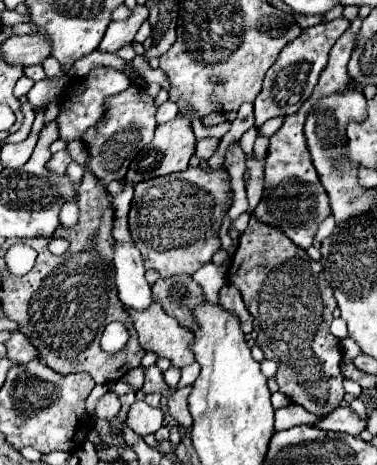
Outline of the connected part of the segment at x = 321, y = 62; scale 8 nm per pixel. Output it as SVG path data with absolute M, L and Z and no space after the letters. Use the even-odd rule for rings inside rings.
M343 16L333 22L323 22L313 28L305 28L301 36L293 42L289 42L277 62L269 68L265 74L263 90L259 92L255 100L255 126L263 126L273 116L289 116L295 114L305 100L311 98L311 92L319 80L319 74L327 66L327 56L333 44L339 40L339 36L349 28L349 20Z

